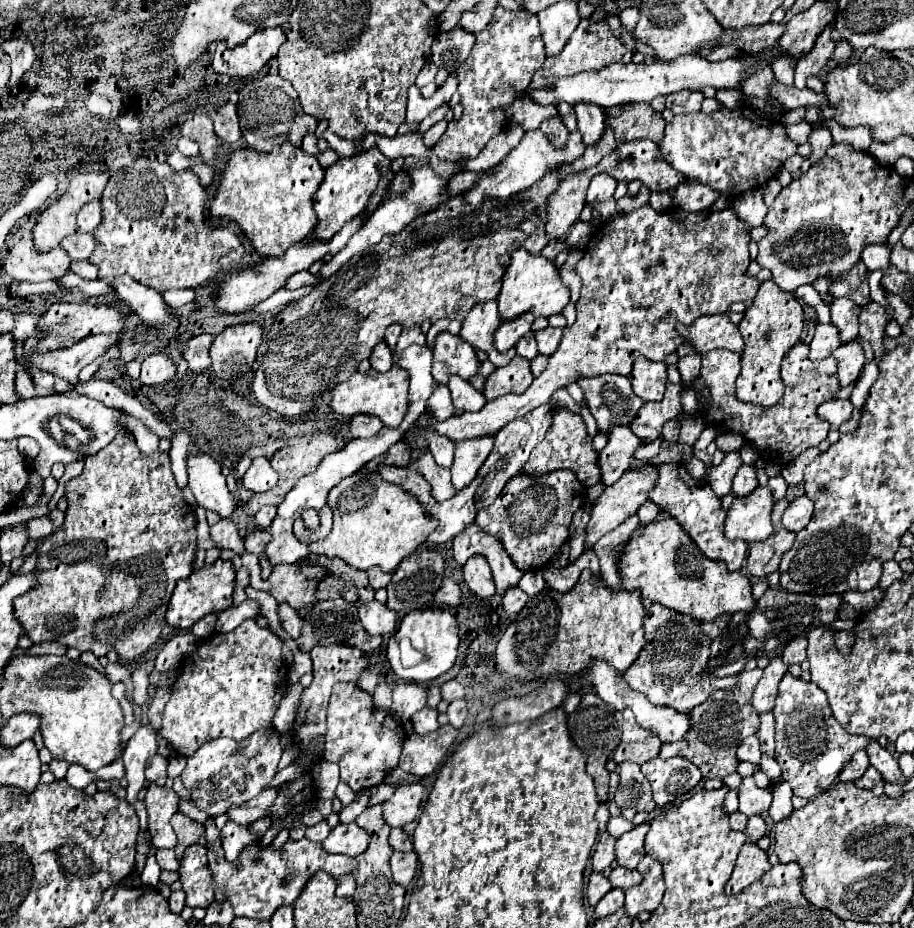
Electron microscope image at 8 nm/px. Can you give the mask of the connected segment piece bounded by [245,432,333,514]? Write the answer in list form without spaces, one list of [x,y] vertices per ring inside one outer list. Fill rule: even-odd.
[[[313,432],[313,434],[303,434],[303,436],[291,436],[289,440],[285,440],[285,446],[281,450],[277,450],[271,458],[273,468],[279,472],[279,482],[269,492],[253,494],[253,498],[245,504],[245,512],[255,514],[263,506],[279,506],[281,500],[285,500],[285,494],[289,492],[289,488],[293,488],[293,484],[301,476],[307,476],[309,472],[315,472],[317,464],[331,452],[333,452],[333,436],[329,432]]]

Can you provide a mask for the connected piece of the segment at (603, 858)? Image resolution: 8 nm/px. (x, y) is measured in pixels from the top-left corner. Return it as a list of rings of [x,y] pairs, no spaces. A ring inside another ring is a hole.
[[[603,832],[597,846],[595,846],[595,852],[593,852],[593,864],[591,866],[595,872],[605,872],[611,866],[611,862],[615,860],[613,844],[615,844],[615,838],[611,834]]]

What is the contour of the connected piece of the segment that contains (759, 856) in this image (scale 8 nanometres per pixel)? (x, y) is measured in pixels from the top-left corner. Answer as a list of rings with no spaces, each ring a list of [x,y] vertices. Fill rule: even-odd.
[[[745,842],[739,852],[735,870],[725,886],[725,892],[727,894],[741,892],[751,882],[761,880],[761,876],[765,876],[769,870],[771,870],[771,864],[769,864],[767,852],[763,852],[755,842]]]

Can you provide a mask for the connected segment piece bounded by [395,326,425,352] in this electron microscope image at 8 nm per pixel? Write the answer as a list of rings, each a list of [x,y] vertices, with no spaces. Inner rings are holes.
[[[411,326],[401,332],[401,338],[395,346],[395,352],[403,352],[405,346],[409,346],[409,344],[425,344],[425,334],[421,334],[419,326]]]

